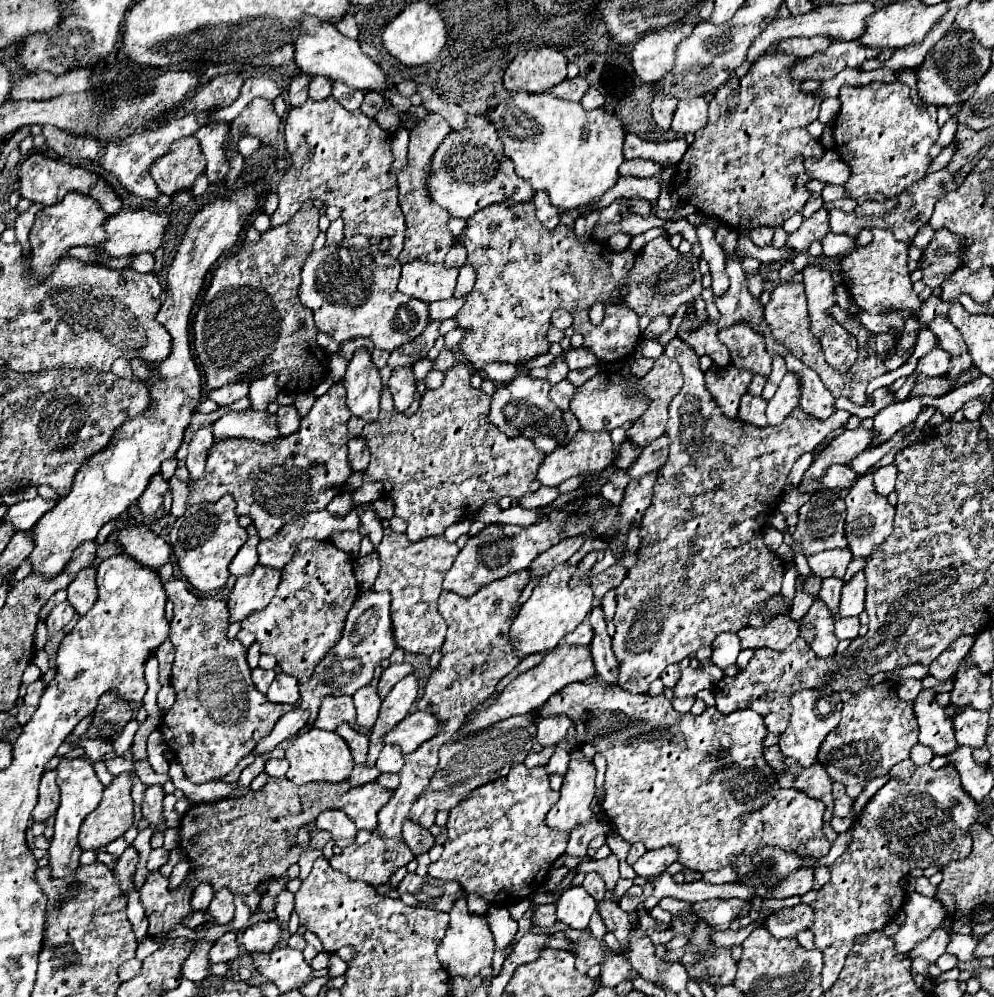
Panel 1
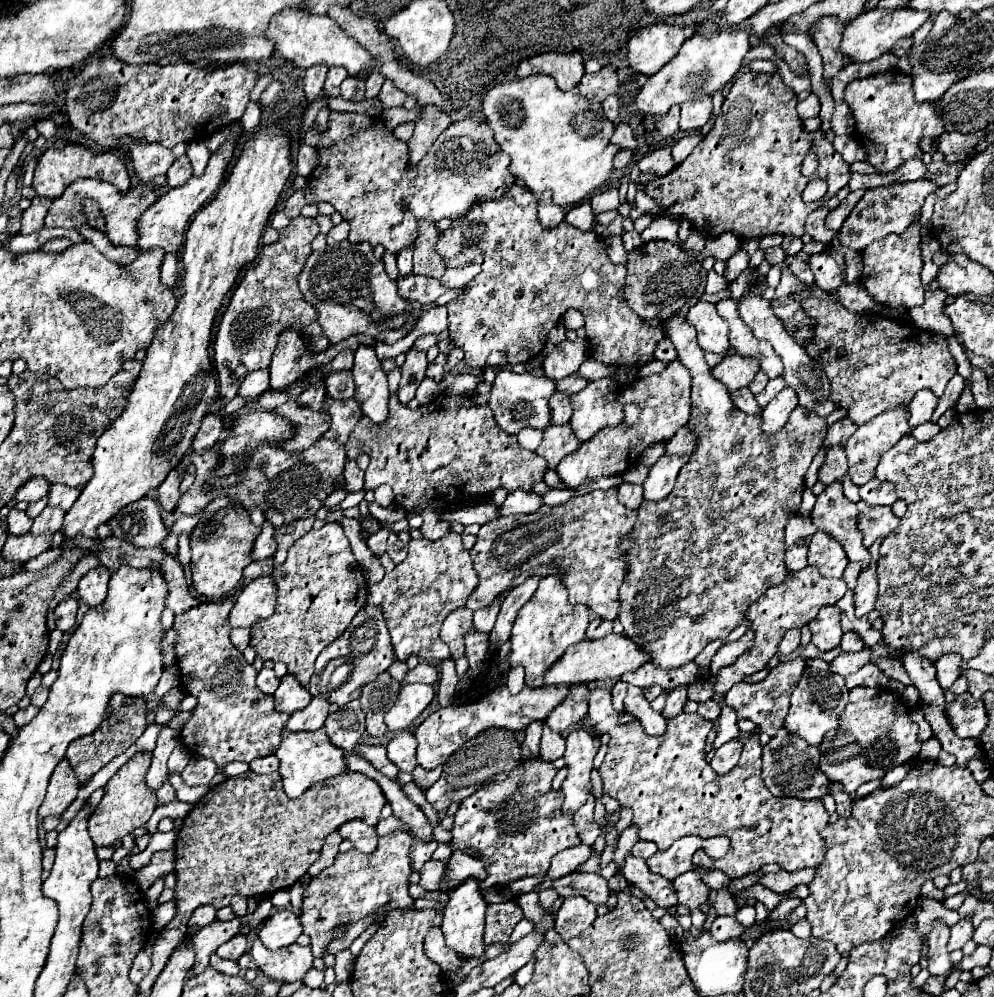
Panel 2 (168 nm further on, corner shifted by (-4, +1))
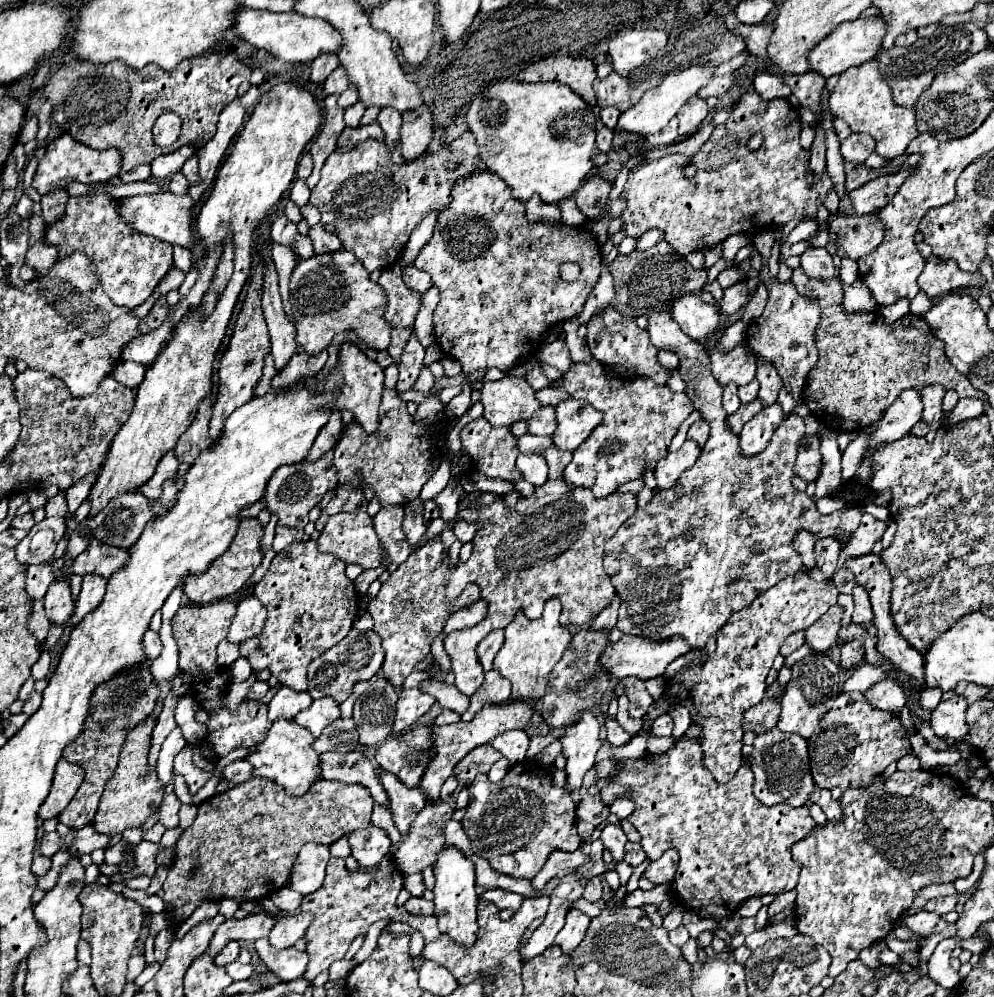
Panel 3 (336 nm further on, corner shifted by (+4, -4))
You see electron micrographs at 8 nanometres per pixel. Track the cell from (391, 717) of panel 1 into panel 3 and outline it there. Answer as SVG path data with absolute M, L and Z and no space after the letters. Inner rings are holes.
M420 687L404 689L400 693L400 699L396 703L396 721L394 721L394 733L406 731L416 719L420 719L428 709L436 703L436 699L428 693L424 693Z

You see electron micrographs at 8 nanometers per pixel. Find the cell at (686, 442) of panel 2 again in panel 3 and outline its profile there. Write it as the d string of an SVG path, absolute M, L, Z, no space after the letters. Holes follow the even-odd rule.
M698 419L698 421L690 427L690 431L688 431L688 437L694 439L694 441L698 441L700 447L704 447L704 443L708 441L708 435L710 435L710 425L708 425L706 419Z

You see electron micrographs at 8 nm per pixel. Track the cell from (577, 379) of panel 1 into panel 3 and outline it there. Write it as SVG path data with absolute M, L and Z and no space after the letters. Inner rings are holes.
M546 387L546 389L540 389L536 391L536 399L542 403L542 405L552 405L556 407L560 401L568 399L570 395L564 391L564 389L556 389L556 387Z

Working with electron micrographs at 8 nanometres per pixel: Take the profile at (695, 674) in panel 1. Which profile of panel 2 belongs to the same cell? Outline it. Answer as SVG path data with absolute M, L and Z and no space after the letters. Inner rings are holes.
M678 686L678 688L674 688L674 690L668 694L668 700L666 700L666 706L664 706L662 714L664 714L666 718L672 718L672 716L680 714L682 708L684 708L684 704L686 704L686 700L688 700L686 694L688 694L688 686Z

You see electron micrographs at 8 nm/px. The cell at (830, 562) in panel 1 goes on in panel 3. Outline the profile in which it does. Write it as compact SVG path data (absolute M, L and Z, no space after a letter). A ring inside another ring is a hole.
M818 539L814 551L816 551L818 569L822 569L828 577L832 577L834 571L836 571L838 555L840 555L840 551L842 551L840 541L836 541L836 539Z

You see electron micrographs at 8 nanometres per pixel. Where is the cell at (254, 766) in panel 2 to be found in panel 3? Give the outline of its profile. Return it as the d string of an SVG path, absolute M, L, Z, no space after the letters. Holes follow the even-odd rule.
M246 759L232 761L232 763L228 763L224 767L222 777L224 777L224 781L230 781L230 783L244 783L244 781L248 781L252 777L252 767L248 765Z

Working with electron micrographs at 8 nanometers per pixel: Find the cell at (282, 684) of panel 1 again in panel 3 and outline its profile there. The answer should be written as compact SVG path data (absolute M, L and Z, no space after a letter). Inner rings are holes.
M280 687L280 691L274 695L274 699L268 705L268 717L274 721L276 717L294 719L300 711L308 709L308 705L314 699L306 691L294 691L288 687Z

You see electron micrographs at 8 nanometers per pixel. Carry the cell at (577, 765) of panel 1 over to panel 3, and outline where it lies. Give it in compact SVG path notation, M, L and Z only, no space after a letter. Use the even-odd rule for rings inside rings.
M584 711L580 721L566 727L564 737L560 739L564 745L564 755L568 759L566 773L570 789L580 789L584 773L594 765L594 757L602 745L598 731L598 719L590 711Z

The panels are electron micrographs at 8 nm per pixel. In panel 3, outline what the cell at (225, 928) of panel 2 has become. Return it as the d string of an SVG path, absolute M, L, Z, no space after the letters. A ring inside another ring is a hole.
M256 911L250 913L244 919L228 919L226 923L222 923L208 947L208 953L214 957L218 951L224 949L224 945L228 941L240 941L244 945L254 943L260 937L268 937L272 925L276 925L276 917L266 913L266 911Z

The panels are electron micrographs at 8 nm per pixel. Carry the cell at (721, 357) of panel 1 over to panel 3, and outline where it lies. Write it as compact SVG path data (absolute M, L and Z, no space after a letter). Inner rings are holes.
M690 293L688 297L680 297L672 305L672 317L680 325L680 329L694 341L706 341L712 333L718 331L718 321L720 321L718 307L704 303L700 293Z

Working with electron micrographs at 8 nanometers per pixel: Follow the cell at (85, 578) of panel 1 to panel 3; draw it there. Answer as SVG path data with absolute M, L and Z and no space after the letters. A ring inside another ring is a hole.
M84 575L84 581L82 581L82 591L76 599L76 607L74 607L74 615L72 619L68 621L68 627L76 627L86 613L94 611L102 597L106 593L106 579L100 577L100 575Z

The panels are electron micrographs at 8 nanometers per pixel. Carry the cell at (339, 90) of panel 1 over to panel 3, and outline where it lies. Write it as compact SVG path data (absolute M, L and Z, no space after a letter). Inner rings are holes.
M350 85L350 87L338 97L338 105L344 107L344 109L346 109L346 107L352 107L356 101L358 101L358 91L356 91L354 85Z

